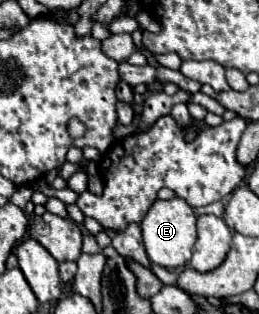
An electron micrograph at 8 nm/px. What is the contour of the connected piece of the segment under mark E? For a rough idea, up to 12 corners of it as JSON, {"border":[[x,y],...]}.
{"border":[[182,198],[156,200],[140,228],[146,254],[186,266],[196,216]]}

